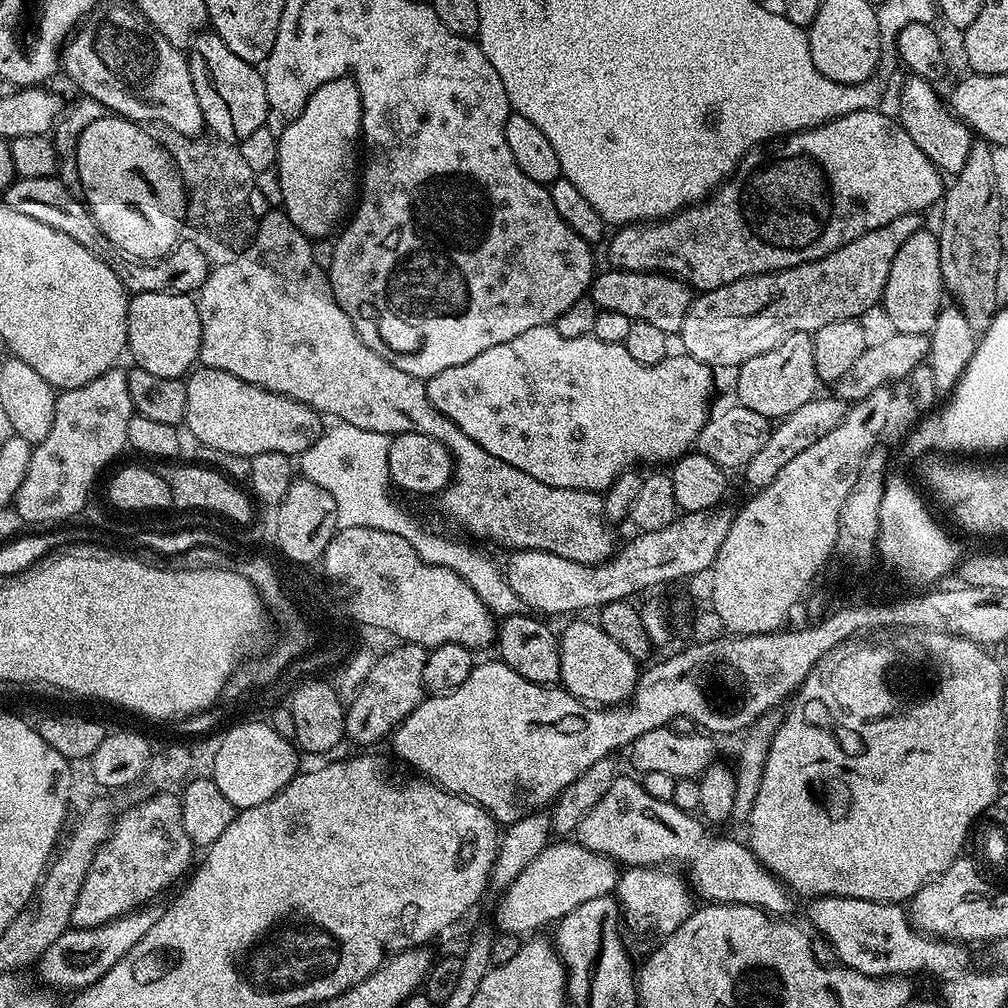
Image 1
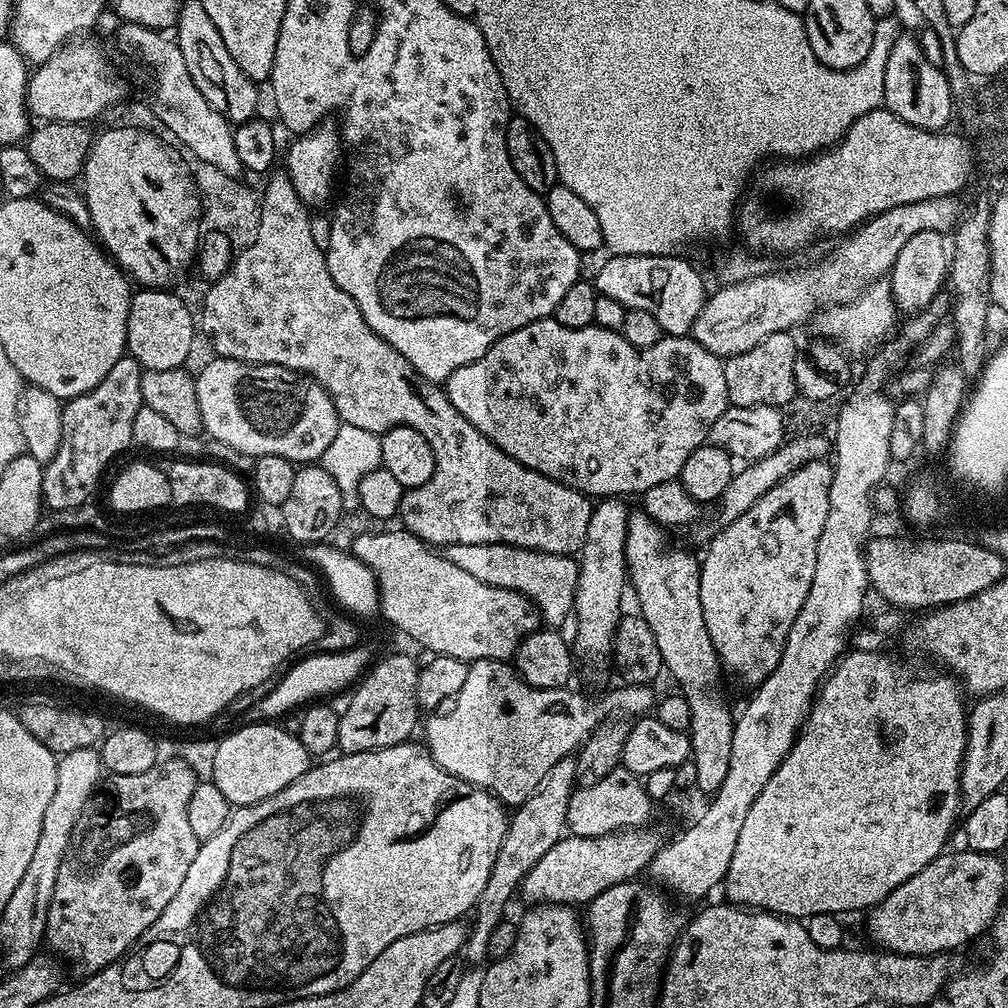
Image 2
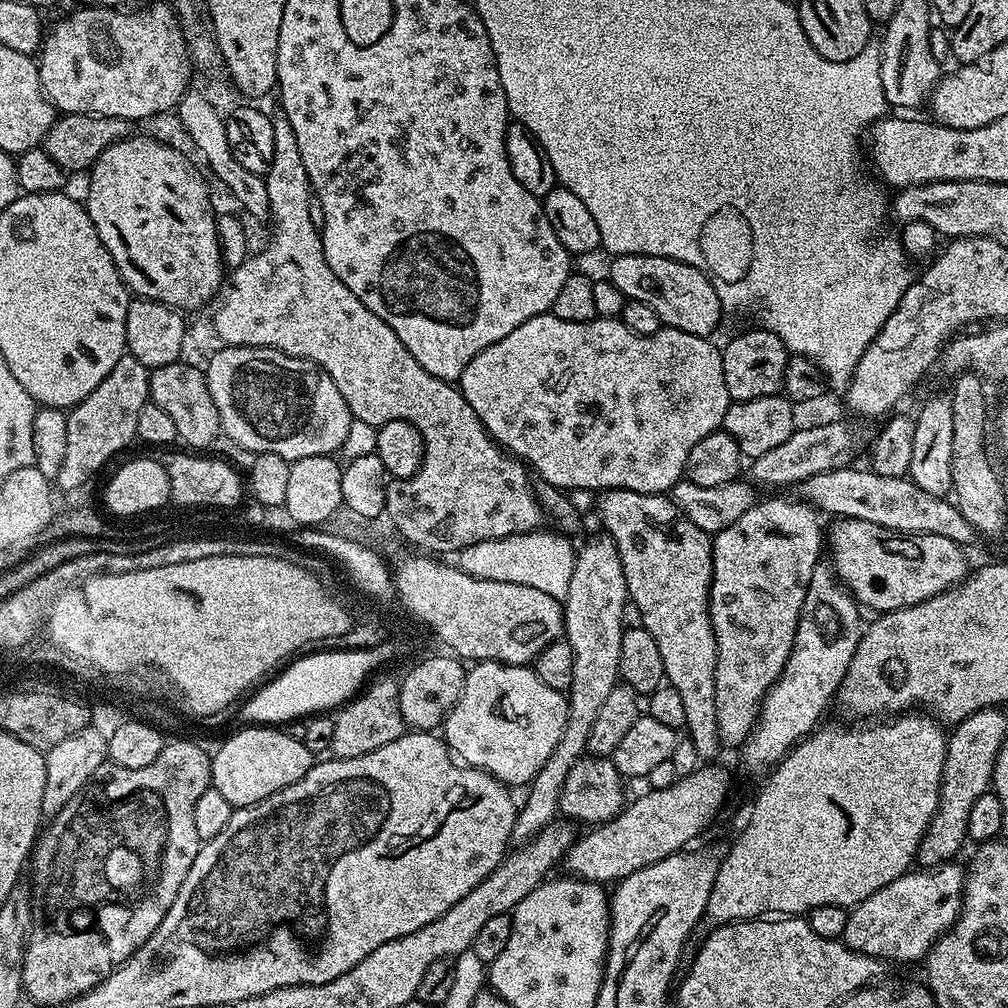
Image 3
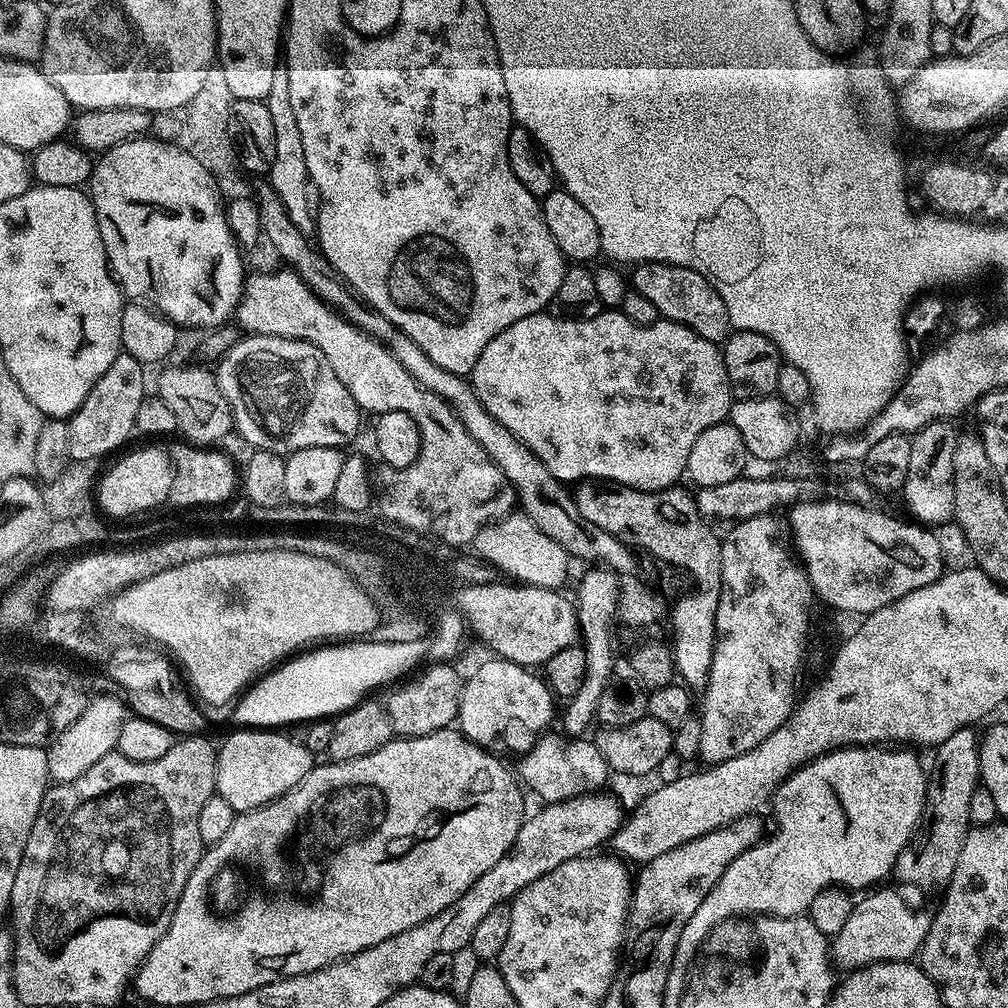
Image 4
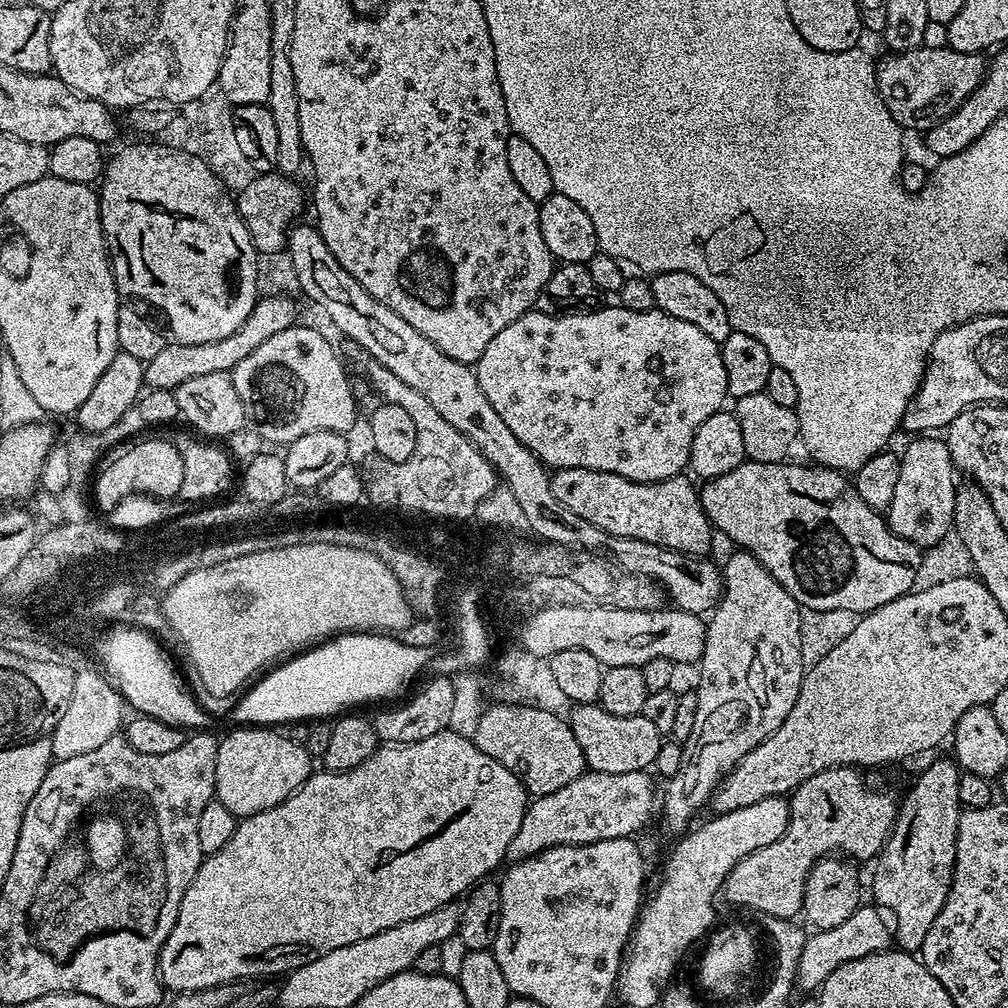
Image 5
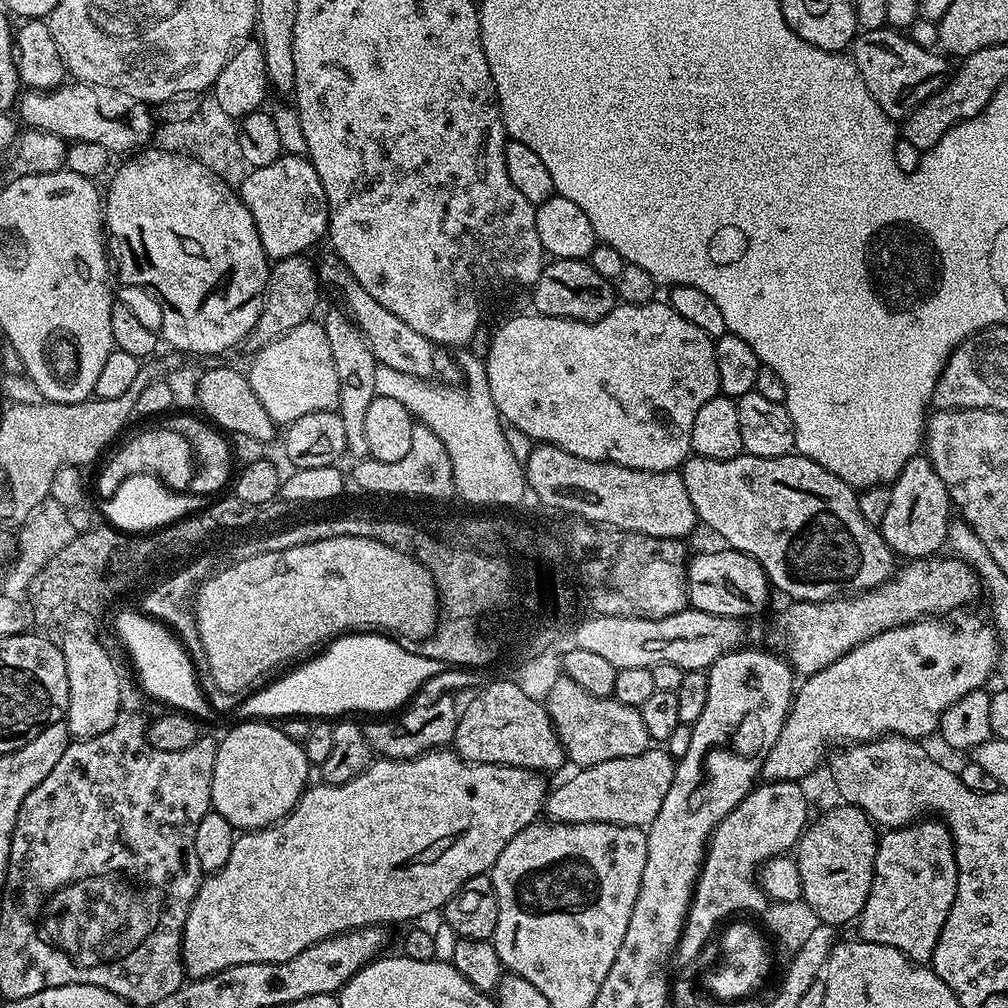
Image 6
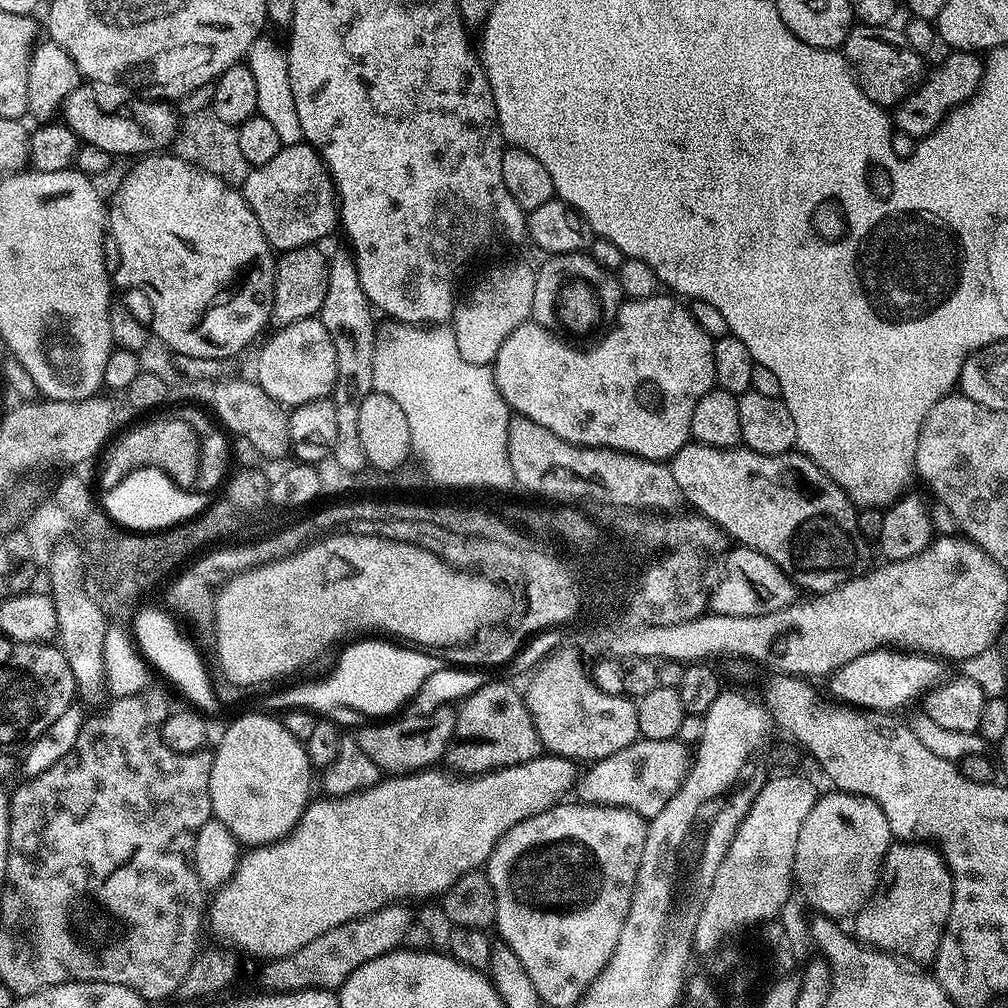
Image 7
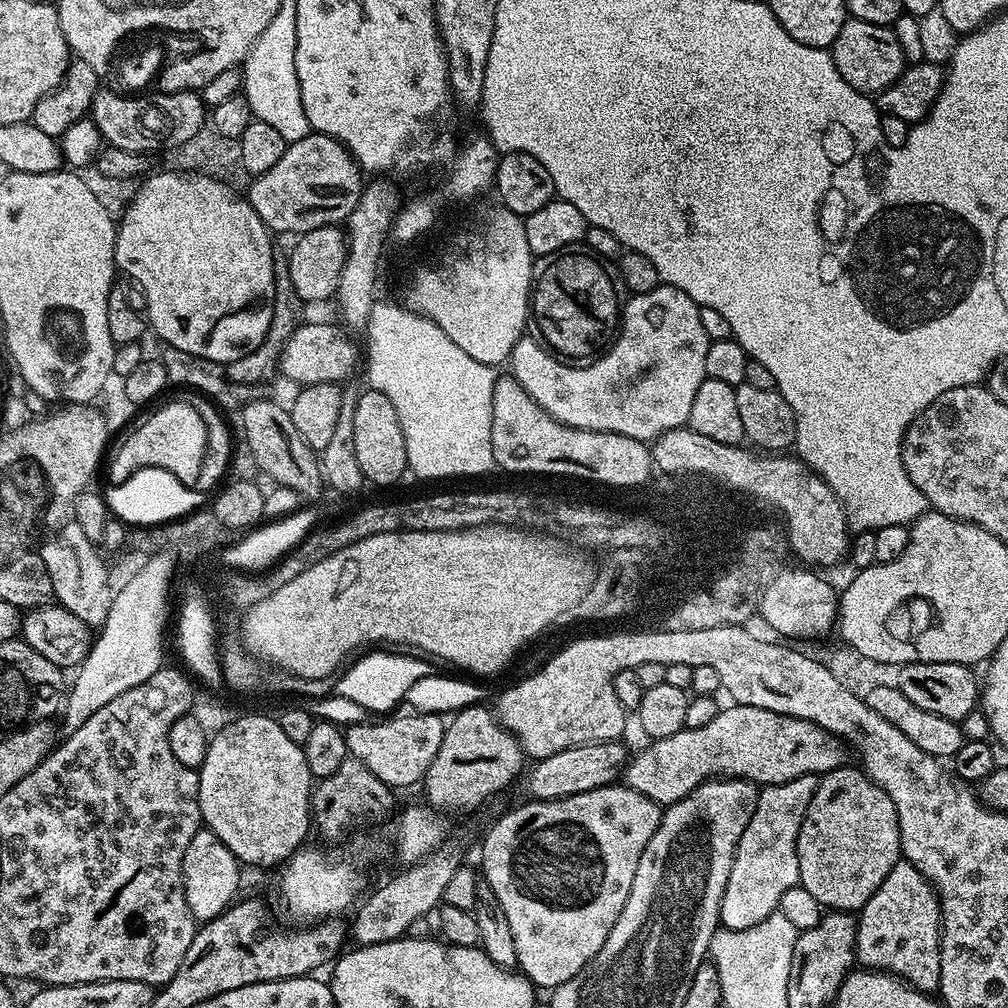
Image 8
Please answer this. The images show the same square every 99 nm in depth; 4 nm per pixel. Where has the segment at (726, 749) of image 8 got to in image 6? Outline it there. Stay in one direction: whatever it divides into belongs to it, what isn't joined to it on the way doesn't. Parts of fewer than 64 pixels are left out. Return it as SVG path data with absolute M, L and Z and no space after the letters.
M649 746L642 754L634 754L634 758L610 758L610 762L598 762L598 766L590 766L573 771L573 776L565 784L549 791L546 796L546 816L549 821L558 824L585 824L586 822L606 822L644 828L658 818L658 810L662 810L662 802L666 798L666 790L670 790L670 782L674 782L677 761L663 747Z

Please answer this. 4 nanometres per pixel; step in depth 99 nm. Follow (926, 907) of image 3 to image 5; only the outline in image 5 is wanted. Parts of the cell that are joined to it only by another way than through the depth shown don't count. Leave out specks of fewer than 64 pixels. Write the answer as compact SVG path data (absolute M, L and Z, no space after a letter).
M876 906L871 907L856 908L854 914L850 914L850 918L846 918L846 922L833 928L821 928L813 931L805 939L802 958L798 960L798 970L796 971L796 988L799 991L804 991L804 994L815 993L824 985L824 979L834 970L838 970L838 966L858 958L866 958L875 952L889 951L894 940L893 933L890 931L881 909Z

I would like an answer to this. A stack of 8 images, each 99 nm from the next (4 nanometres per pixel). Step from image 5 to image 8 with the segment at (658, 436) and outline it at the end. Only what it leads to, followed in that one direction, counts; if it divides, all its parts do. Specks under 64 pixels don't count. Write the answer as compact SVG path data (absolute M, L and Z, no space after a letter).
M662 282L654 290L646 290L646 294L632 294L623 301L614 343L591 362L581 363L584 364L581 368L571 368L568 365L571 363L546 350L539 339L521 338L512 348L510 375L520 383L527 396L542 406L542 410L566 426L626 434L626 438L651 442L666 430L687 425L690 406L694 406L694 394L698 394L698 386L706 379L706 350L710 341L702 326L700 310L700 305L692 301L690 294Z

